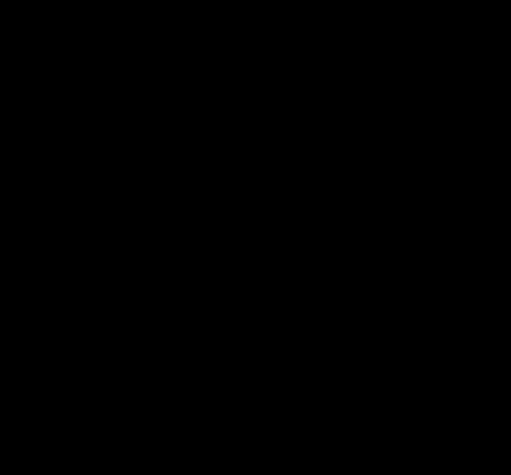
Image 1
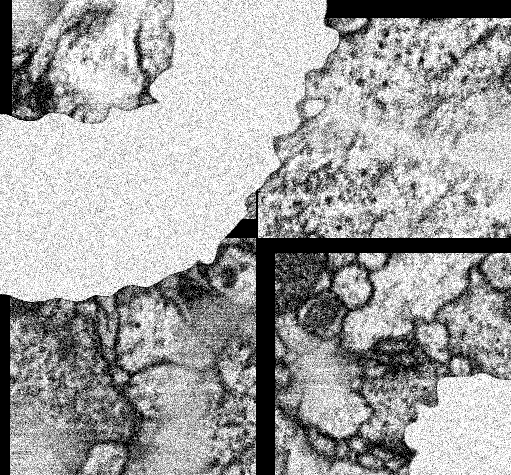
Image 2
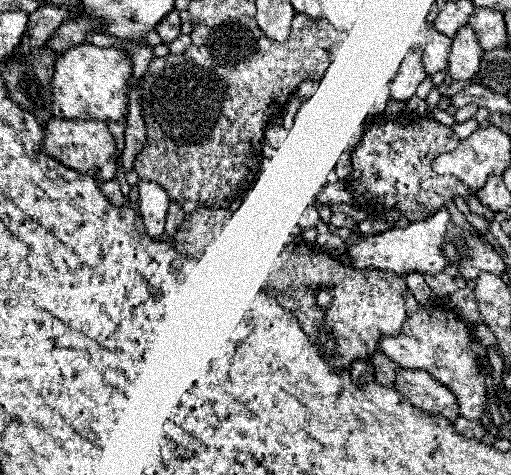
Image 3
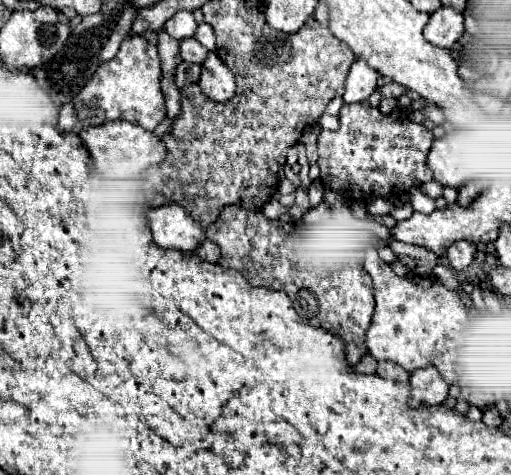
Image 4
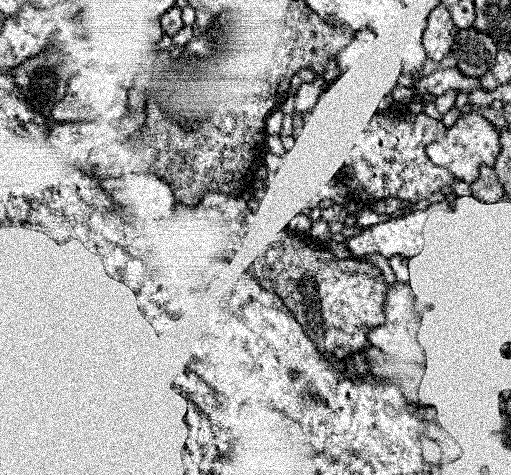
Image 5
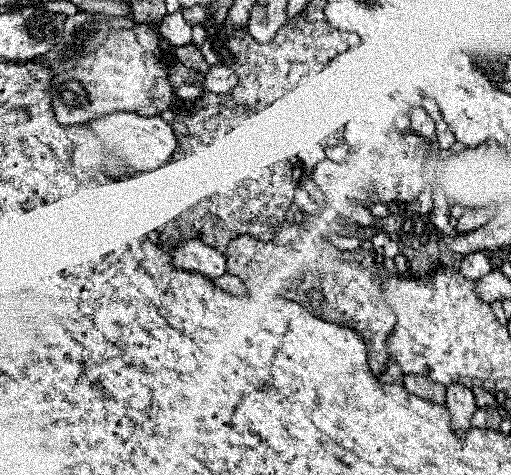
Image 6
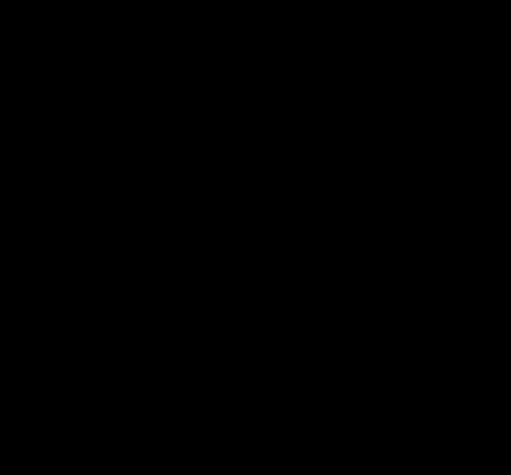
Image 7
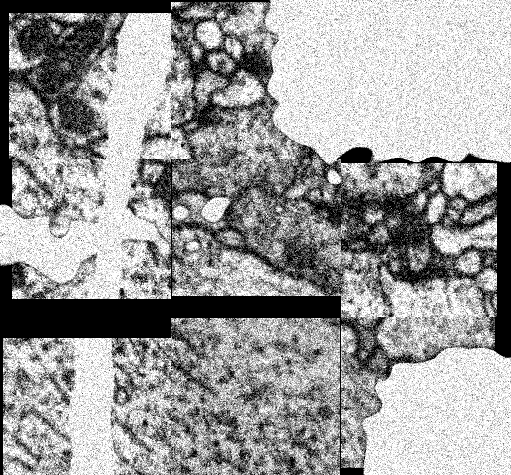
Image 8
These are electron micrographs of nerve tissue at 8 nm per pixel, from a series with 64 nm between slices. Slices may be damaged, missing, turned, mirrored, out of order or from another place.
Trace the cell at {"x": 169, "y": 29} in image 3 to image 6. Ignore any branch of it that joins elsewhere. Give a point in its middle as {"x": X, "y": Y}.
{"x": 191, "y": 56}

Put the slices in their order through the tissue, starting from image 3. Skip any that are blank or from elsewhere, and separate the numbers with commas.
3, 5, 2, 4, 8, 6

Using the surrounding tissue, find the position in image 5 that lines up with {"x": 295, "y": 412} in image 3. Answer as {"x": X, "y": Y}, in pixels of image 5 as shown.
{"x": 297, "y": 412}

